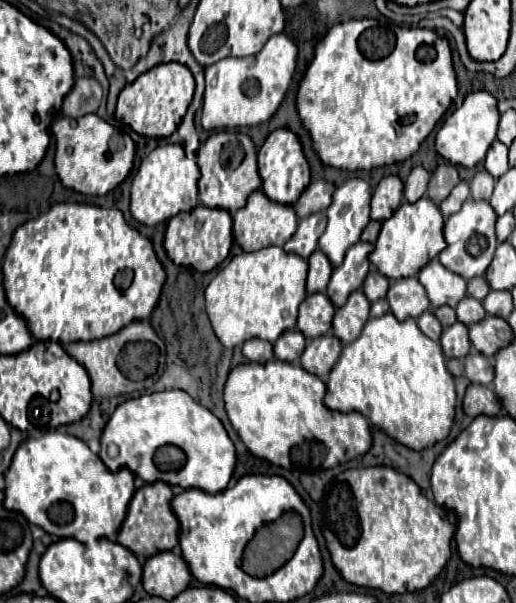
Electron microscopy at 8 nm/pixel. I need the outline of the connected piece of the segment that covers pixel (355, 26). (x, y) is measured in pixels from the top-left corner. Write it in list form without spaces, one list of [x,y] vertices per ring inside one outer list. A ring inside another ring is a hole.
[[[353,19],[333,25],[317,45],[313,61],[297,91],[297,111],[325,165],[359,171],[399,163],[411,157],[455,97],[457,79],[447,39],[431,29],[385,25],[377,19]]]

